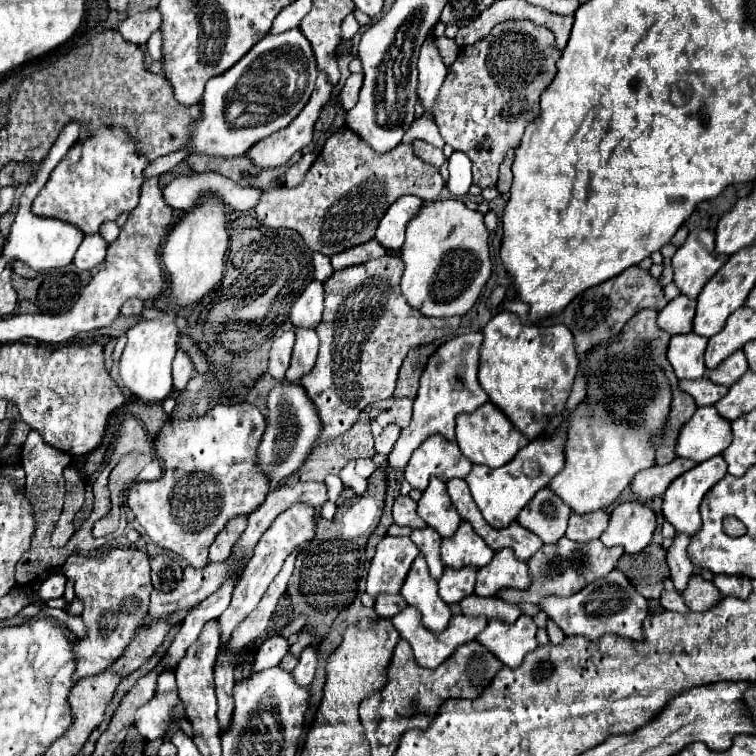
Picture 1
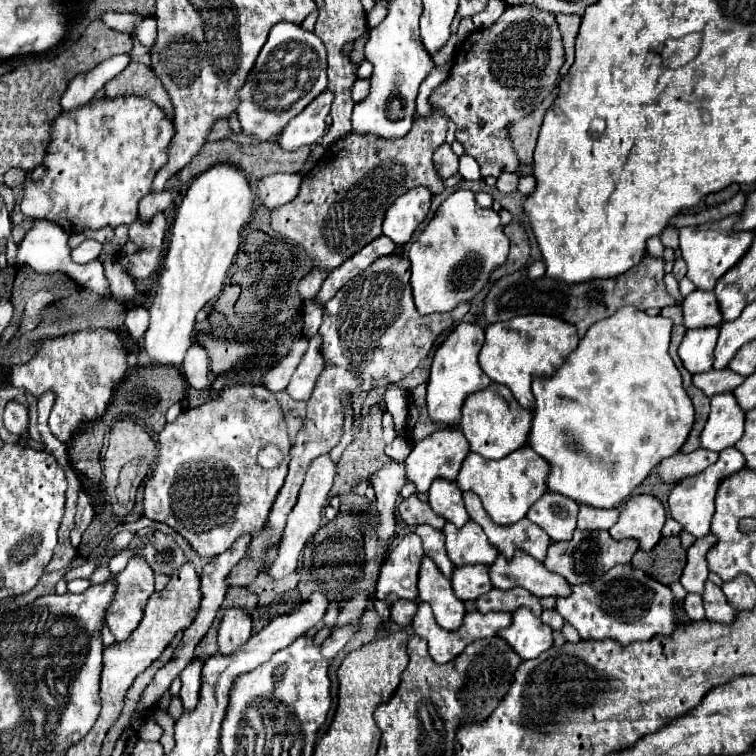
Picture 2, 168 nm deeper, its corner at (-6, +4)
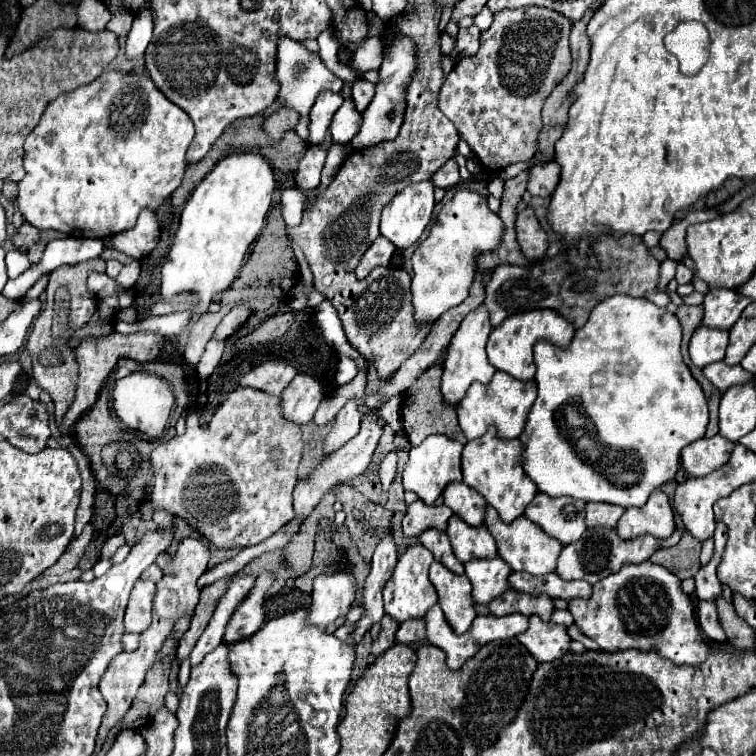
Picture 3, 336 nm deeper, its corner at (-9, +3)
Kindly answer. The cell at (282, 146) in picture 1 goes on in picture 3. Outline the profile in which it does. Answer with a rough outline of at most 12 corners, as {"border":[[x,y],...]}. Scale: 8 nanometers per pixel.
{"border":[[323,91],[309,111],[309,143],[323,143],[341,105],[339,93]]}

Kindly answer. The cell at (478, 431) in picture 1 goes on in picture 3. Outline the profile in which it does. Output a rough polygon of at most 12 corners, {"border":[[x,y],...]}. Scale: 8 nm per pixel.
{"border":[[497,371],[473,383],[457,407],[467,441],[495,427],[517,439],[535,383]]}

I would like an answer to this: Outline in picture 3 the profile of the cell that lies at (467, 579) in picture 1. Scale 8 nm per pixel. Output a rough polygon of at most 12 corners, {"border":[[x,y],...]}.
{"border":[[501,557],[465,563],[475,603],[509,589],[511,569]]}

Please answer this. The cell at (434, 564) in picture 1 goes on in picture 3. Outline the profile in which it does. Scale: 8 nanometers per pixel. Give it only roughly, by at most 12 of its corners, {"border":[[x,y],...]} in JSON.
{"border":[[427,529],[419,541],[449,571],[463,575],[445,531]]}

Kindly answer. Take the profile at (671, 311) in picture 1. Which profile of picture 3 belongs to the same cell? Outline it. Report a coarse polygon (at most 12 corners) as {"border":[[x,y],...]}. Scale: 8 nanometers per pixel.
{"border":[[711,289],[701,325],[727,331],[747,305],[735,289]]}

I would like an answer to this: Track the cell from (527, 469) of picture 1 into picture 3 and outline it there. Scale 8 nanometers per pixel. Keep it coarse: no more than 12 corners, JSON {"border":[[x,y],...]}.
{"border":[[483,435],[463,449],[463,481],[521,517],[537,495],[519,439]]}

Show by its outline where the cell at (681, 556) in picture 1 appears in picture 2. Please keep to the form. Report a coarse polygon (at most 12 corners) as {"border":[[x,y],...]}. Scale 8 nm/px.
{"border":[[716,536],[696,540],[680,582],[692,594],[704,592],[706,554]]}

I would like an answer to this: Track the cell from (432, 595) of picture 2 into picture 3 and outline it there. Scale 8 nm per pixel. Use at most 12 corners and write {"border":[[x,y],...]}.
{"border":[[431,563],[429,579],[455,633],[475,619],[465,575]]}

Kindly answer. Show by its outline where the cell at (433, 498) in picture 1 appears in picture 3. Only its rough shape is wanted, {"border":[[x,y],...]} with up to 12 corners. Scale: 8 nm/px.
{"border":[[449,483],[443,503],[467,525],[483,523],[487,501],[465,483]]}

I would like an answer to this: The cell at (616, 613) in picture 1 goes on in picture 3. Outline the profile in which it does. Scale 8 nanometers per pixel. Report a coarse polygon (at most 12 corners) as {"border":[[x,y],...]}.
{"border":[[631,563],[569,601],[603,651],[707,657],[681,581]]}

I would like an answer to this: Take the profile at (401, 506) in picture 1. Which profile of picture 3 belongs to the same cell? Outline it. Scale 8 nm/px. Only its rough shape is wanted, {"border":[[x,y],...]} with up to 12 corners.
{"border":[[407,505],[405,537],[447,527],[453,511],[445,505]]}

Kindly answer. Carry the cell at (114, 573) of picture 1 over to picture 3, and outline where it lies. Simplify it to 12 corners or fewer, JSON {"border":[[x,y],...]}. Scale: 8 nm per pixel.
{"border":[[139,579],[125,611],[125,631],[151,625],[155,583]]}

